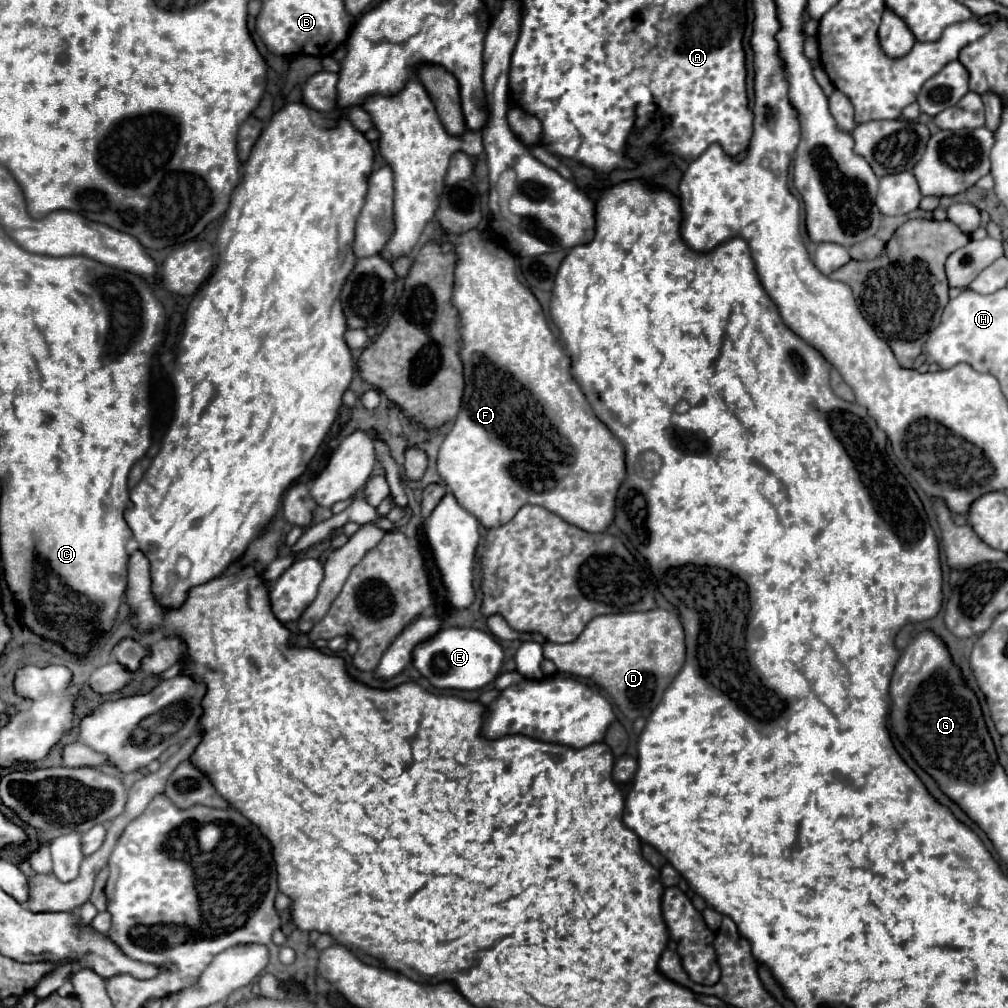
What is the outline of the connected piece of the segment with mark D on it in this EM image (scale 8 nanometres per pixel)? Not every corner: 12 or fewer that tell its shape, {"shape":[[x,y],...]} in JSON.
{"shape":[[678,614],[591,619],[543,643],[559,671],[647,719],[685,661]]}

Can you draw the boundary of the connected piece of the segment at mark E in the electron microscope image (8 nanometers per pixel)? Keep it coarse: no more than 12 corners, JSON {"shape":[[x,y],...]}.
{"shape":[[447,627],[415,649],[433,687],[471,691],[499,675],[485,631]]}

